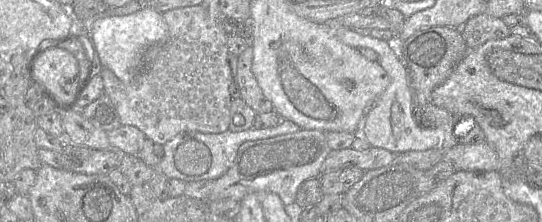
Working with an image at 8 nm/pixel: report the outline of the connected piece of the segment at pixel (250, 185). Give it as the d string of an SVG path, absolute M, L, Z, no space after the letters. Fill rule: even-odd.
M301 129L291 134L246 141L238 148L229 170L213 180L208 200L241 201L249 193L268 191L277 194L285 206L294 203L300 185L321 176L323 162L330 151L326 133L320 130Z

